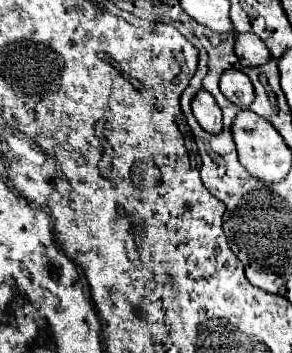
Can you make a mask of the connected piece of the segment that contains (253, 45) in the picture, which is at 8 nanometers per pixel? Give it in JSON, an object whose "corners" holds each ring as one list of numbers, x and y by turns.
{"corners":[[240,33,234,41,234,53,240,59,242,67,256,67,270,61,270,51,264,41,254,33]]}

